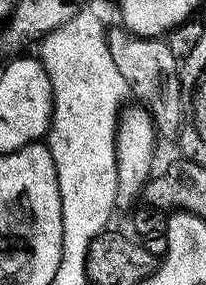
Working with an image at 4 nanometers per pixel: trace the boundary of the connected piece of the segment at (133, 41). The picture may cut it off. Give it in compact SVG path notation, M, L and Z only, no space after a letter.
M116 24L108 29L107 43L109 56L117 64L117 72L125 76L128 91L135 94L150 111L155 122L156 131L167 138L174 139L185 122L185 99L179 80L177 59L174 52L167 47L166 41L159 38L141 38L132 34L122 25Z

